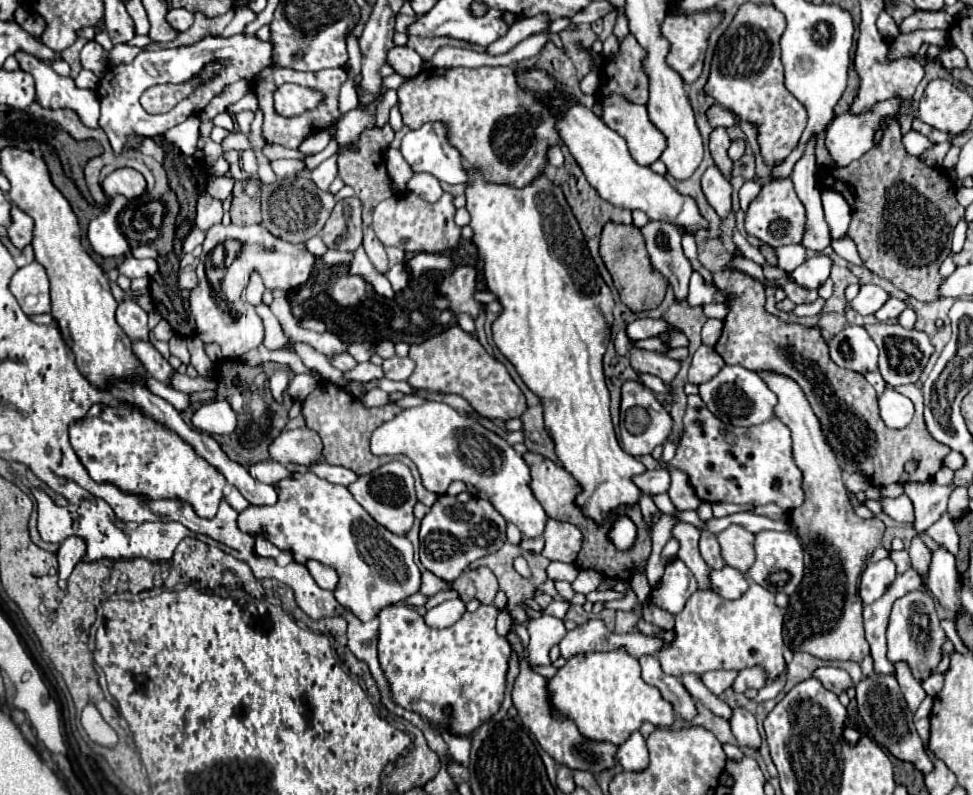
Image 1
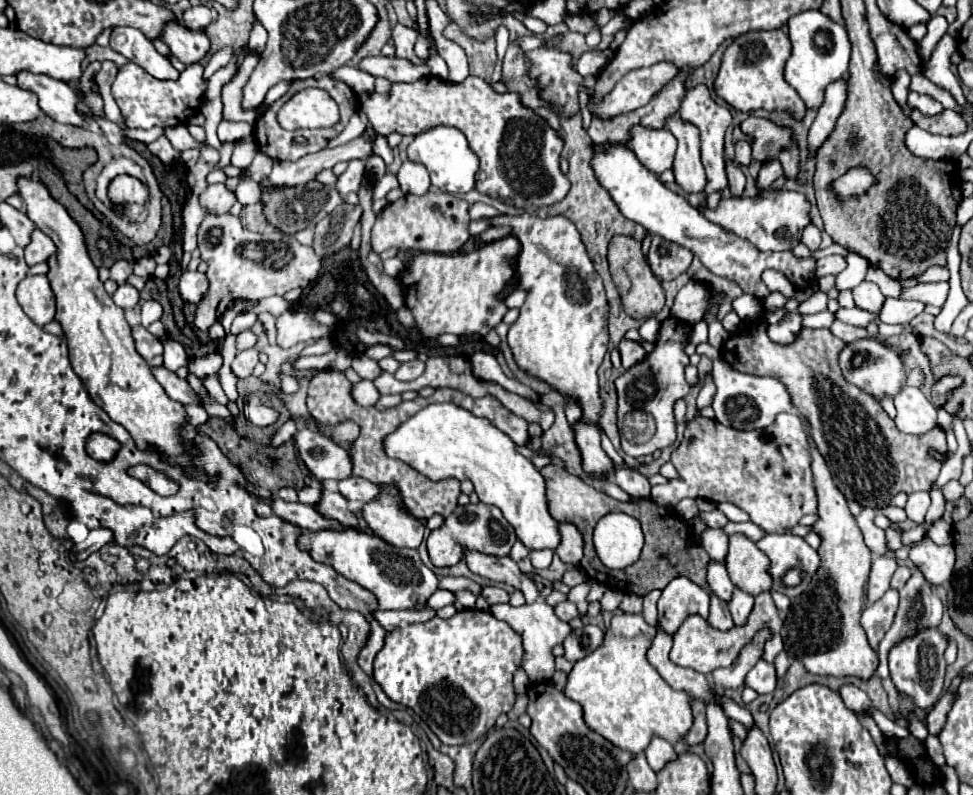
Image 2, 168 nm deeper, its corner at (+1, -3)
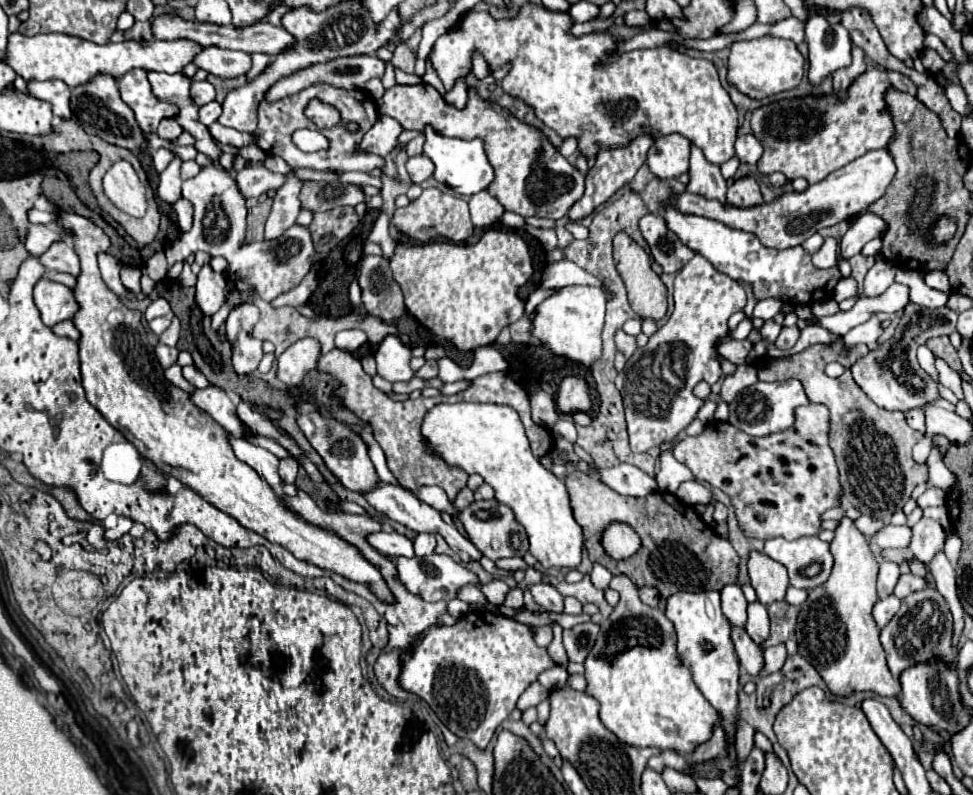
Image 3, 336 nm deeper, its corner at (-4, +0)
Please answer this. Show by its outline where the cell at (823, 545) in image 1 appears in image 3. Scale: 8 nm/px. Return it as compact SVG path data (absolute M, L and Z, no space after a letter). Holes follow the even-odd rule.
M841 517L829 547L835 559L833 571L823 585L809 591L799 611L795 629L799 655L817 669L835 695L873 691L881 697L897 697L901 687L887 667L883 645L879 643L879 629L871 617L877 601L877 559L869 549L869 541L855 527L853 519Z

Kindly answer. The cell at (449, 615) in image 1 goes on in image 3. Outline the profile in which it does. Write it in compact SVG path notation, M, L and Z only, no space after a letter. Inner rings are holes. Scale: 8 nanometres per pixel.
M451 599L449 605L447 605L447 613L453 615L455 619L463 617L467 611L469 611L469 605L465 601L459 601L459 599Z

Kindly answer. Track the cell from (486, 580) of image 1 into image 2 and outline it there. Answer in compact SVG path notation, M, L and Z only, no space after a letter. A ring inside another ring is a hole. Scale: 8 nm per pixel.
M486 586L482 590L482 596L488 600L488 604L502 604L502 602L508 602L508 592L502 590L502 588L492 588L492 586Z

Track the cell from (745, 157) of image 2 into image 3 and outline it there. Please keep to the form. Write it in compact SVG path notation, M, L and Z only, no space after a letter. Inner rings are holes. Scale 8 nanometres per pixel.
M741 135L741 137L737 137L735 155L739 157L741 163L755 165L759 161L761 153L763 153L763 147L761 147L761 143L753 135Z

